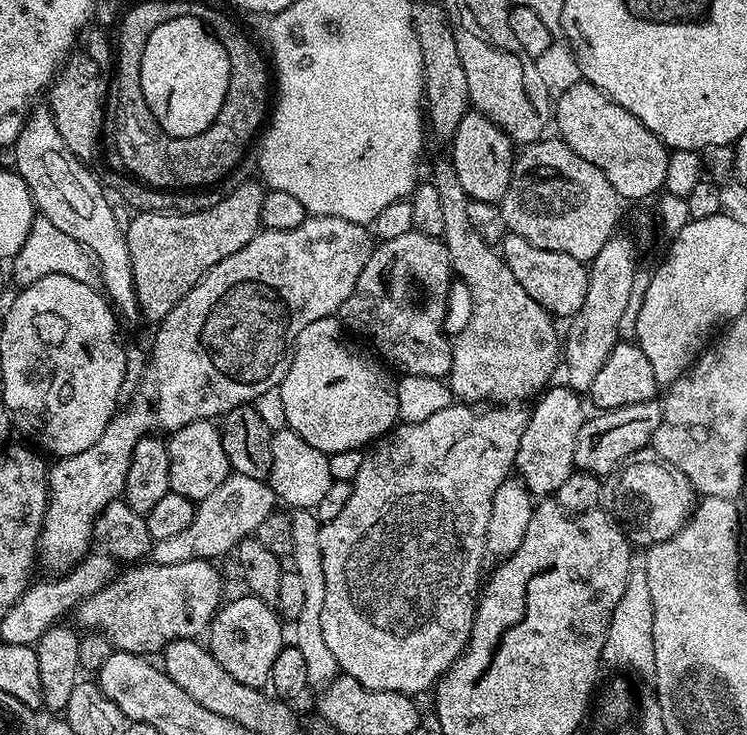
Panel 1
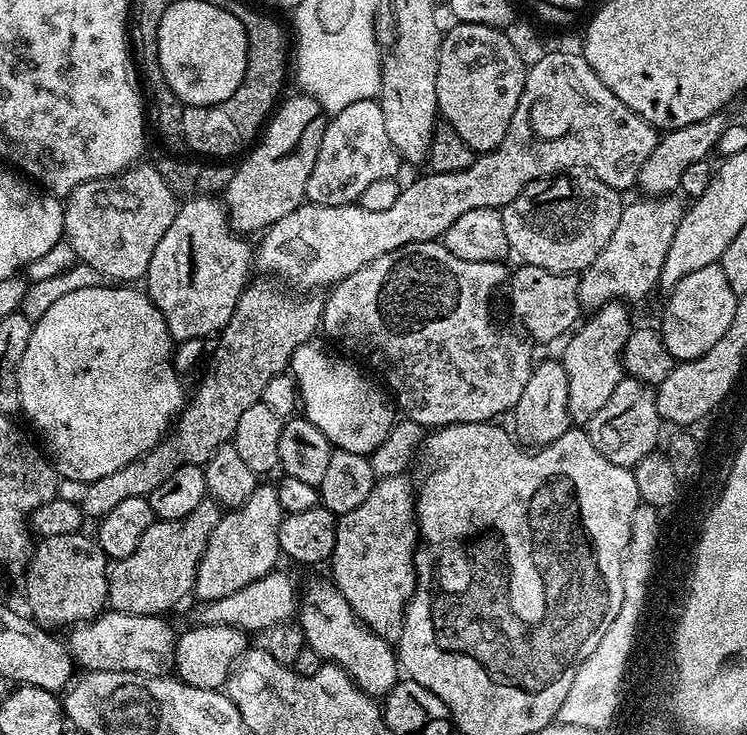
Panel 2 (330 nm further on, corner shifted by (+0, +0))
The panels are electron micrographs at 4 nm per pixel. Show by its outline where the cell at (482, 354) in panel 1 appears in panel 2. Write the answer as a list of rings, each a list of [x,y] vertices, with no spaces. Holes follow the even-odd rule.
[[[521,263],[519,267],[517,272],[515,269],[511,273],[506,284],[508,296],[512,299],[512,308],[516,311],[517,318],[520,319],[521,326],[519,327],[533,341],[534,339],[556,340],[559,336],[567,337],[577,327],[582,316],[579,279],[566,272],[542,270],[542,266]]]

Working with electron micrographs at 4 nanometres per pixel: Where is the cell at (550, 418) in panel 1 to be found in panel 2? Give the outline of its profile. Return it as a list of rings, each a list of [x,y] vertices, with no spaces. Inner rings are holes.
[[[620,302],[603,304],[589,315],[592,317],[588,321],[585,319],[567,337],[568,345],[564,348],[562,363],[570,386],[568,409],[573,425],[587,425],[588,420],[594,418],[594,414],[598,414],[602,406],[606,406],[610,394],[614,394],[614,386],[618,386],[625,375],[622,357],[624,343],[628,341],[630,323],[628,324],[628,312],[624,308],[627,307]]]

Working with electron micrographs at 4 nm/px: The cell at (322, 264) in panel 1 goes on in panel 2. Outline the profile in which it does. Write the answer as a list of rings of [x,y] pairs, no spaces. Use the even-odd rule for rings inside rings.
[[[547,52],[538,62],[527,69],[524,77],[522,98],[518,98],[518,110],[510,118],[510,130],[506,138],[494,150],[477,155],[475,162],[450,174],[429,171],[428,176],[420,176],[413,184],[405,183],[398,198],[387,210],[366,210],[359,202],[346,206],[318,206],[307,202],[300,205],[294,214],[286,214],[259,237],[260,248],[255,249],[254,264],[265,272],[265,277],[275,278],[296,294],[312,294],[316,288],[331,289],[341,284],[350,274],[370,266],[374,258],[390,254],[402,246],[414,242],[440,240],[466,210],[483,208],[505,208],[530,182],[542,180],[546,176],[567,173],[569,170],[583,170],[598,177],[606,186],[617,190],[633,187],[642,170],[642,162],[650,158],[658,139],[657,129],[634,114],[630,106],[622,103],[612,91],[594,74],[594,70],[584,61],[580,52]]]

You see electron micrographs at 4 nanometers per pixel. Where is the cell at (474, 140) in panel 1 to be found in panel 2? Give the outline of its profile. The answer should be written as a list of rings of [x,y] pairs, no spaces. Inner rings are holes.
[[[456,23],[453,28],[443,33],[440,41],[440,57],[438,58],[438,112],[443,123],[450,125],[470,146],[472,151],[483,154],[494,150],[506,138],[506,130],[510,130],[510,118],[514,118],[514,110],[518,110],[518,98],[522,98],[526,65],[518,54],[518,50],[510,42],[507,31],[491,28],[485,24]]]

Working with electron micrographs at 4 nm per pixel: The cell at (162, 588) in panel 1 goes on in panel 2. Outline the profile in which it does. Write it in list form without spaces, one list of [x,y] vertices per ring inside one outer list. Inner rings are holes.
[[[272,482],[261,483],[256,487],[254,494],[250,494],[250,498],[241,508],[225,511],[218,526],[214,526],[208,545],[200,556],[194,596],[200,602],[226,598],[228,594],[234,594],[244,586],[258,582],[258,578],[273,571],[277,567],[276,559],[281,559],[282,556],[278,542],[281,519],[276,485]]]

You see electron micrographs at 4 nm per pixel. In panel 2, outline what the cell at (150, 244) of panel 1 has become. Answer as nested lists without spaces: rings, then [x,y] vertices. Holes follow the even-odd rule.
[[[295,95],[288,101],[285,99],[273,111],[258,137],[258,143],[239,161],[240,165],[235,165],[230,182],[224,187],[222,203],[234,232],[263,233],[286,218],[286,214],[294,214],[294,210],[305,203],[306,181],[310,179],[310,170],[314,170],[314,161],[318,159],[318,146],[322,146],[326,113],[313,96]]]

